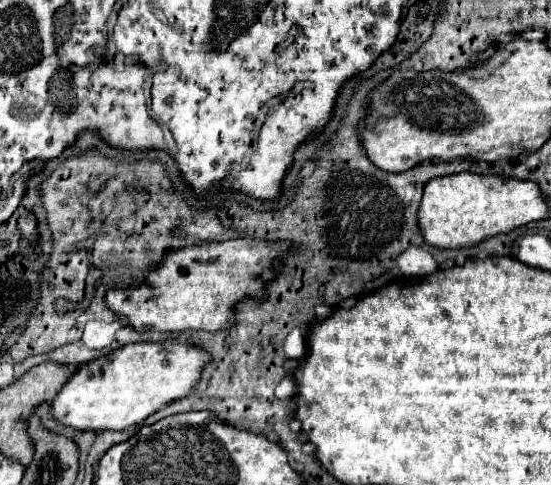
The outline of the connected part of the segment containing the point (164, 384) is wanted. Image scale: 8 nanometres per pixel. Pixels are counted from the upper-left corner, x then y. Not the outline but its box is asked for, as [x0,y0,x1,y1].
[50,340,210,430]

